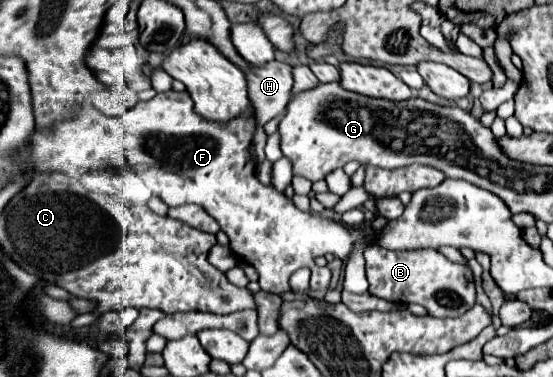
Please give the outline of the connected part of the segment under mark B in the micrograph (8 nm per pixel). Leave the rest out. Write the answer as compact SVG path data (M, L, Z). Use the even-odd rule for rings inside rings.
M371 246L365 250L365 262L369 292L373 296L401 304L421 304L435 318L461 316L475 304L475 284L469 266L451 262L433 248L393 252L381 246Z

